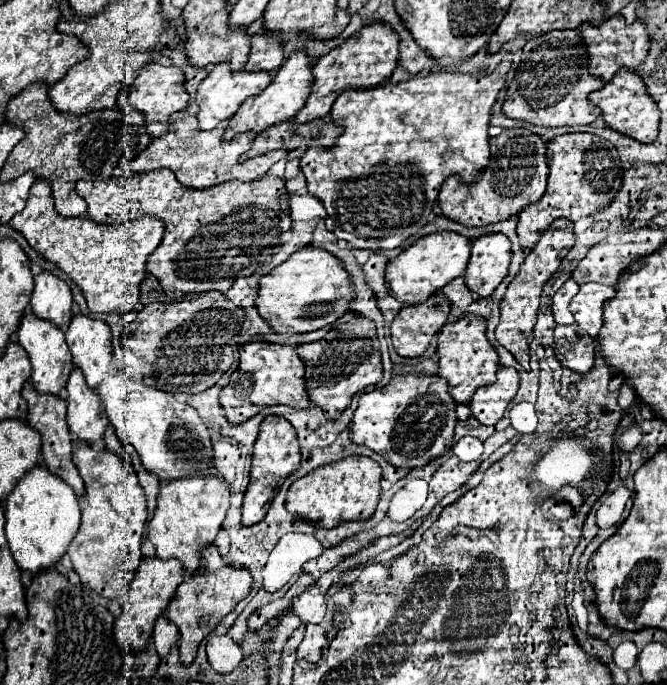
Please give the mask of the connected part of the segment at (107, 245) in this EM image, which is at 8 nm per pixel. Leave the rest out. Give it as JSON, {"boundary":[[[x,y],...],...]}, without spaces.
{"boundary":[[[36,179],[26,207],[8,221],[48,261],[56,263],[82,289],[92,313],[140,311],[140,283],[146,277],[146,259],[164,237],[164,223],[142,215],[128,223],[96,223],[90,217],[62,217],[54,209],[50,181]]]}

